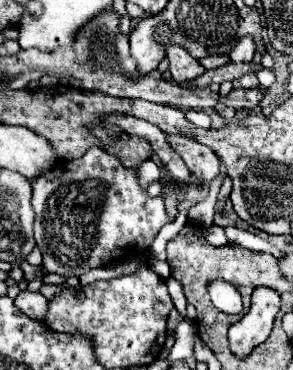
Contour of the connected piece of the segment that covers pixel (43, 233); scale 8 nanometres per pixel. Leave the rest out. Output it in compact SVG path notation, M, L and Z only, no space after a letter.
M90 148L82 158L56 164L46 174L32 180L32 208L36 212L34 238L40 248L46 272L56 272L60 276L80 276L92 268L100 268L118 258L118 262L140 258L152 246L160 228L170 222L164 210L162 196L150 197L138 182L138 170L126 168L118 156L104 152L102 148Z

